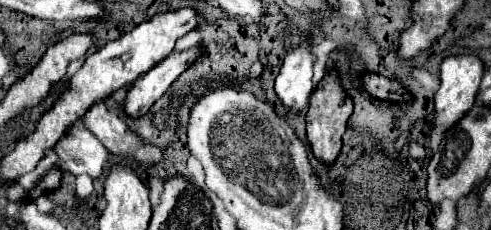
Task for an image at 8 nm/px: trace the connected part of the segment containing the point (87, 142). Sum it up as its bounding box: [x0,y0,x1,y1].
[52,122,108,178]

